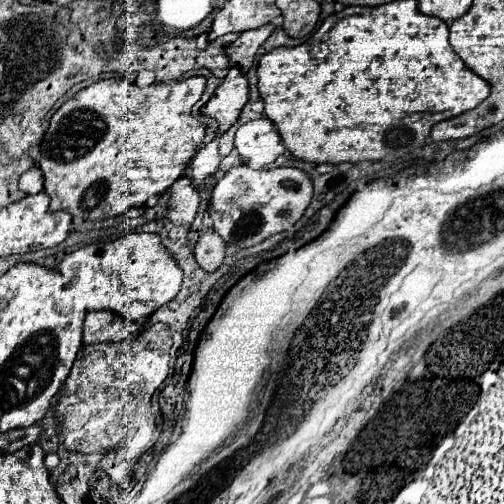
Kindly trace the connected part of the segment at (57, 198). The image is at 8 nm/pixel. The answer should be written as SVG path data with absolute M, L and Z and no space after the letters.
M203 76L169 84L151 84L147 88L139 88L121 78L109 78L79 90L53 114L41 142L41 160L37 166L43 172L45 192L51 198L49 212L65 210L71 216L97 222L119 216L131 206L143 206L149 196L163 194L181 178L205 136L205 126L191 112L203 90Z

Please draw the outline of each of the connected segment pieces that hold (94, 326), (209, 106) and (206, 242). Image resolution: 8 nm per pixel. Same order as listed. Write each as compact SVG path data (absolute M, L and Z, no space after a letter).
M89 312L85 316L85 324L83 324L83 346L89 344L99 344L99 342L121 342L123 336L129 334L137 334L139 326L127 320L119 320L119 316L111 314L111 312Z
M231 68L221 80L211 100L201 108L203 116L217 120L217 136L223 136L239 118L243 106L249 100L249 84L239 68Z
M205 232L197 240L193 256L205 272L215 272L223 262L225 248L227 248L227 244L223 244L223 240L219 240L219 236L215 236L215 232Z

